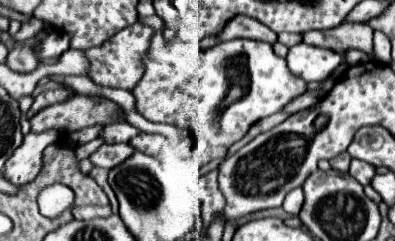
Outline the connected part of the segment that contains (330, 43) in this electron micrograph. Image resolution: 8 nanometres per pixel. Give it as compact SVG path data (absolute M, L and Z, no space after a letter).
M346 22L328 32L306 32L304 42L316 48L326 48L336 54L346 54L348 50L362 50L374 62L374 46L372 46L372 28L362 22Z

